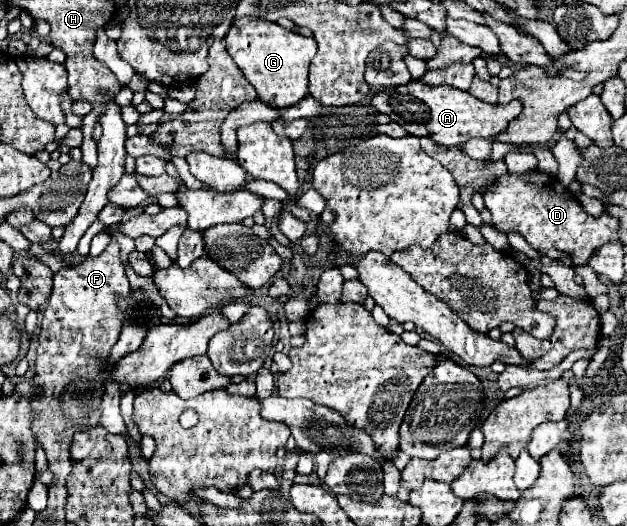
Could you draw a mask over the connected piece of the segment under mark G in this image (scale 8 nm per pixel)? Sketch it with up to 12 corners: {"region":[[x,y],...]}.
{"region":[[242,16],[224,44],[258,100],[308,96],[316,40]]}

